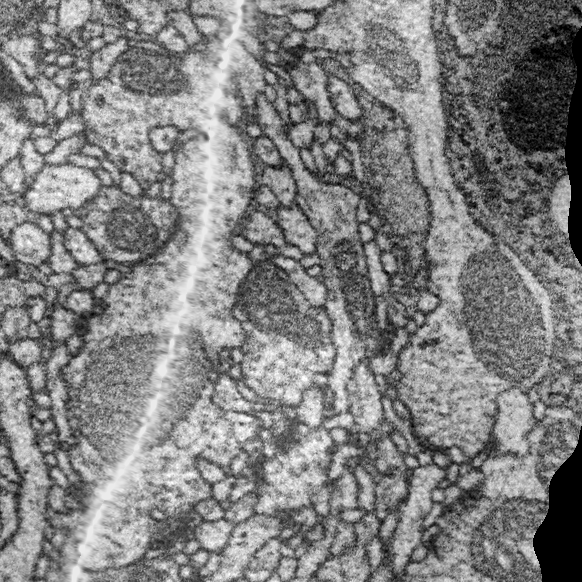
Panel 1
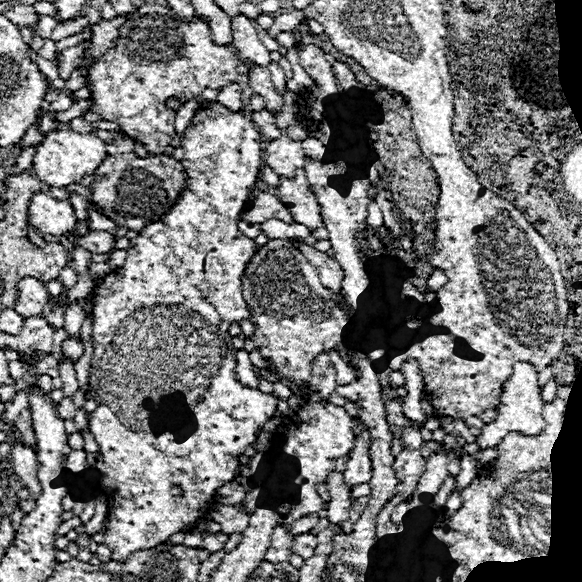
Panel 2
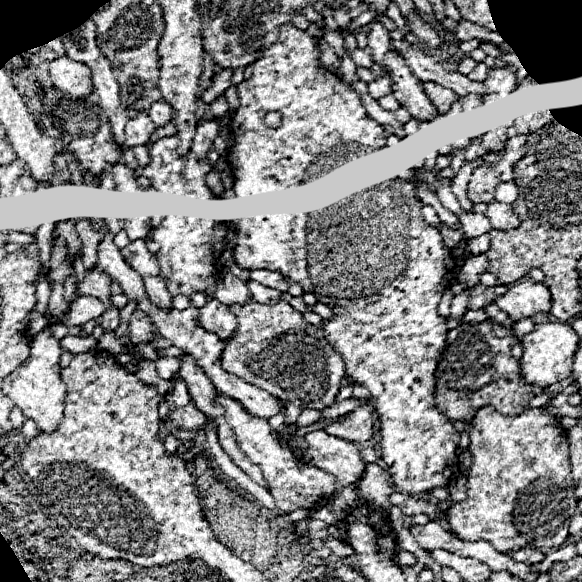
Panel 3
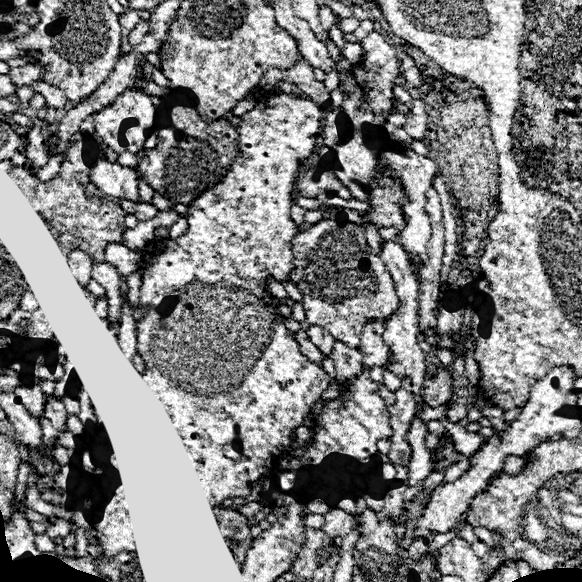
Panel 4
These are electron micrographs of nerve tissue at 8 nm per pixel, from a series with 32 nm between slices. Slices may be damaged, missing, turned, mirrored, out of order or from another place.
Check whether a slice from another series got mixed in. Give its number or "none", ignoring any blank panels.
none

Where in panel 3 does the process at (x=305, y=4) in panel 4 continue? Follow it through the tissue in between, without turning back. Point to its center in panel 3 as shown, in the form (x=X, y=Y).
(x=473, y=570)

